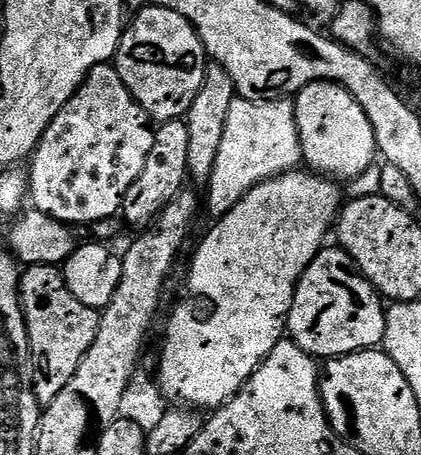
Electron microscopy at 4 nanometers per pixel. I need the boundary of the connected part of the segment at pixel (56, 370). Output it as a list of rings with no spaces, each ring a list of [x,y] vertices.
[[[30,265],[23,270],[20,279],[20,305],[24,308],[24,322],[28,328],[28,351],[30,354],[30,368],[32,370],[32,390],[40,400],[41,406],[48,406],[70,379],[74,379],[74,371],[82,363],[86,351],[94,343],[100,326],[100,313],[97,310],[86,307],[86,303],[80,302],[66,287],[66,279],[63,272],[55,265]]]

